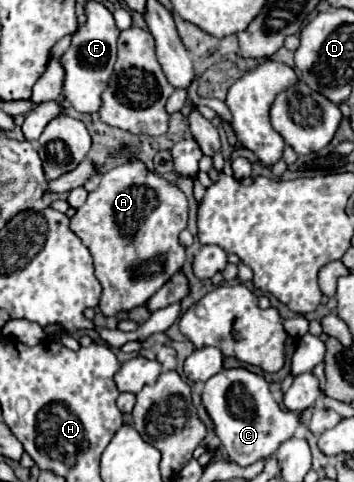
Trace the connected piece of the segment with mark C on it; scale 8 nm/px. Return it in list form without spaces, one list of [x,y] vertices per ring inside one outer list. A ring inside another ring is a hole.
[[[231,368],[215,374],[205,382],[203,404],[215,424],[215,432],[231,458],[239,466],[249,466],[261,458],[273,456],[281,442],[291,438],[301,424],[301,414],[283,412],[269,392],[269,384],[263,376],[257,376],[245,368]]]

